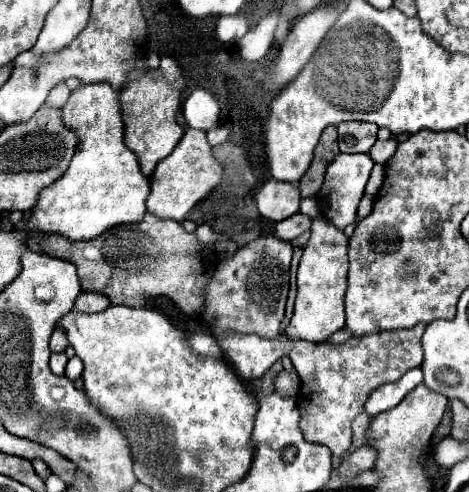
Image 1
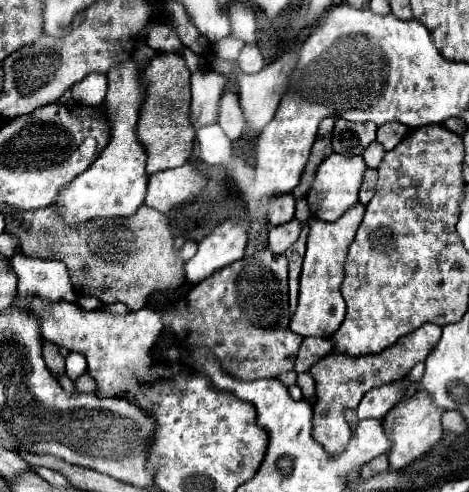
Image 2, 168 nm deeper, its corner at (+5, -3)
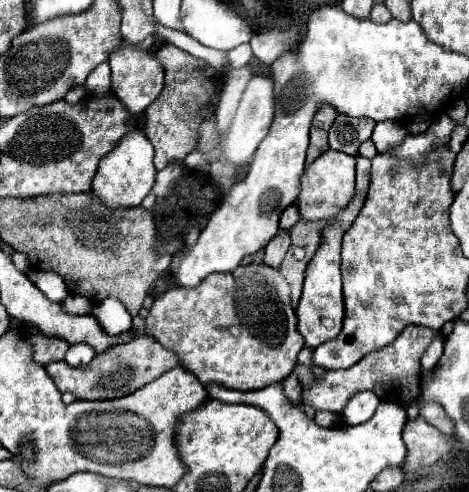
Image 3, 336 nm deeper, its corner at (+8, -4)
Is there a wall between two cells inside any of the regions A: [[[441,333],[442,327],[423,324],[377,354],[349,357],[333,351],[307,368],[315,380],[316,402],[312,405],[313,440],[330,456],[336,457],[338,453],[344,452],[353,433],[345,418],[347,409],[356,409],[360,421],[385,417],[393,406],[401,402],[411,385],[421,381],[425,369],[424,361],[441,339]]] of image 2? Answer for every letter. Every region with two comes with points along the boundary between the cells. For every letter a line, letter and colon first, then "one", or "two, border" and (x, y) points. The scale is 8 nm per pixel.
A: two, border (423, 362), (419, 361), (400, 379), (372, 387), (358, 402), (356, 409)

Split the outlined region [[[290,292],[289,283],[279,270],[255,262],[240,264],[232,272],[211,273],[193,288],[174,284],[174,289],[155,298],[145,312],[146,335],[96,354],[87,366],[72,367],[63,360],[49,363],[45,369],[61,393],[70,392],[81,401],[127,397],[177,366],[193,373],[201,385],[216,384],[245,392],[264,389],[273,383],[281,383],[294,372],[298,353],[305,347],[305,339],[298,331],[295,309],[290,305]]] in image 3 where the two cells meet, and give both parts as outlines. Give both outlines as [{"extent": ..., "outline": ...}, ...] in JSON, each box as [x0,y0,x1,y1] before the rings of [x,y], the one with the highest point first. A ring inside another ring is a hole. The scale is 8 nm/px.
[{"extent":[145,264,305,391],"outline":[[[265,264],[239,265],[228,273],[211,273],[196,287],[174,284],[174,289],[155,298],[145,312],[145,331],[178,357],[179,366],[193,373],[201,385],[216,384],[225,389],[257,391],[281,383],[294,372],[297,356],[305,347],[298,331],[295,309],[290,305],[290,286],[280,271]]]},{"extent":[45,334,179,401],"outline":[[[146,334],[96,354],[87,366],[72,367],[63,360],[49,363],[45,369],[61,393],[70,392],[76,400],[96,401],[127,397],[177,366],[179,361],[175,353],[168,351],[154,337]]]}]

